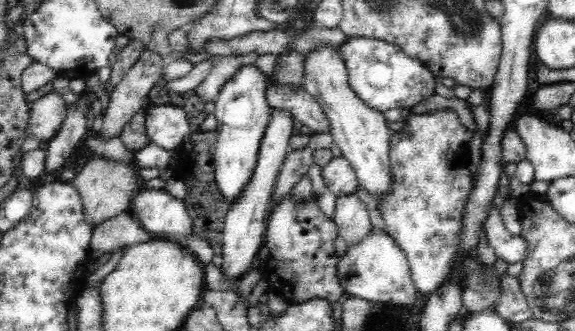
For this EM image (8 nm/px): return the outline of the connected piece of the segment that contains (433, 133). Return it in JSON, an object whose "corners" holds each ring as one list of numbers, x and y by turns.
{"corners":[[449,111,433,113,433,115,410,115,403,127,403,131,395,133,391,138,390,171,391,191,380,201,379,209,386,223,386,231,395,240,397,246,403,250,409,264,411,279,415,289,423,295,431,295,437,291,445,280,457,278,461,282,461,307,470,315,485,310,497,312,495,306,502,297,501,273,496,272,493,265,483,265,478,261,478,252,475,249,466,251,460,245,463,229,464,209,468,202,469,191,473,177,469,176,468,145,473,132,465,129,457,115]]}

